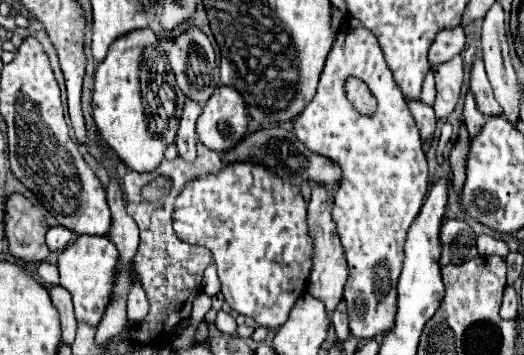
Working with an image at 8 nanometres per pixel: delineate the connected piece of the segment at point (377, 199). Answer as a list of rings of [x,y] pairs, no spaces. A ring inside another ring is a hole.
[[[348,23],[342,27],[328,59],[324,65],[324,71],[320,75],[318,93],[316,97],[306,105],[306,109],[300,113],[300,117],[294,119],[294,135],[300,143],[304,143],[310,151],[320,153],[328,159],[332,159],[340,171],[342,179],[338,181],[334,189],[334,205],[332,205],[332,219],[338,229],[338,237],[344,247],[344,255],[350,267],[348,281],[344,285],[344,301],[348,305],[348,319],[350,319],[350,331],[358,339],[368,339],[376,335],[384,335],[390,325],[394,325],[396,315],[396,283],[402,271],[404,263],[404,243],[406,233],[420,213],[420,207],[424,203],[424,197],[428,193],[428,165],[424,147],[418,135],[418,127],[412,119],[412,113],[408,109],[408,103],[404,95],[400,93],[392,71],[388,69],[384,61],[384,53],[380,49],[380,43],[376,41],[376,35],[368,31],[366,27],[350,27]],[[346,77],[360,77],[366,81],[370,91],[378,99],[378,109],[372,117],[364,117],[348,103],[344,95],[344,81]]]

